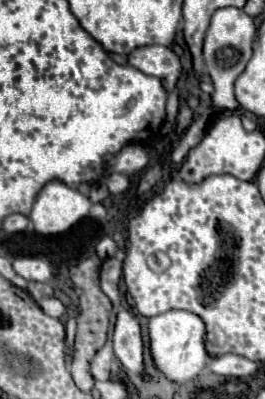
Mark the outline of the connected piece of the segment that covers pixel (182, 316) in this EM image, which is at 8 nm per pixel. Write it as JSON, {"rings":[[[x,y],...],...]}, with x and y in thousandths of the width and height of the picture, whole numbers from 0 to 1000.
{"rings":[[[630,779],[615,789],[562,799],[562,845],[570,845],[570,885],[585,915],[615,930],[615,940],[660,960],[698,960],[736,950],[766,920],[781,915],[781,875],[774,875],[774,810],[751,789],[721,779]]]}

